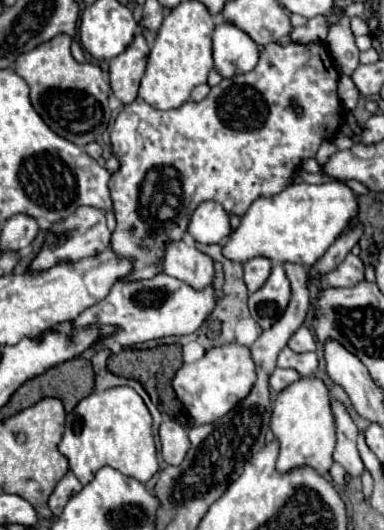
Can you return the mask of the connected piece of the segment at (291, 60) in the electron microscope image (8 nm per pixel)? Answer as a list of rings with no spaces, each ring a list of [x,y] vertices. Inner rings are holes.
[[[271,43],[259,55],[259,63],[253,71],[223,79],[219,85],[211,87],[209,95],[199,103],[187,101],[179,109],[159,111],[137,97],[131,105],[125,105],[111,129],[113,155],[117,155],[121,167],[109,181],[113,211],[117,217],[111,249],[117,257],[133,261],[131,273],[121,281],[143,281],[163,273],[161,259],[165,245],[183,239],[191,213],[201,201],[215,199],[227,211],[235,209],[237,215],[243,215],[257,197],[277,195],[291,185],[303,157],[315,157],[319,145],[327,137],[323,131],[325,119],[335,117],[335,125],[341,125],[341,119],[345,117],[345,109],[337,95],[337,81],[339,71],[325,45],[289,43],[281,47]],[[293,99],[303,107],[303,115],[299,117],[291,109]]]

